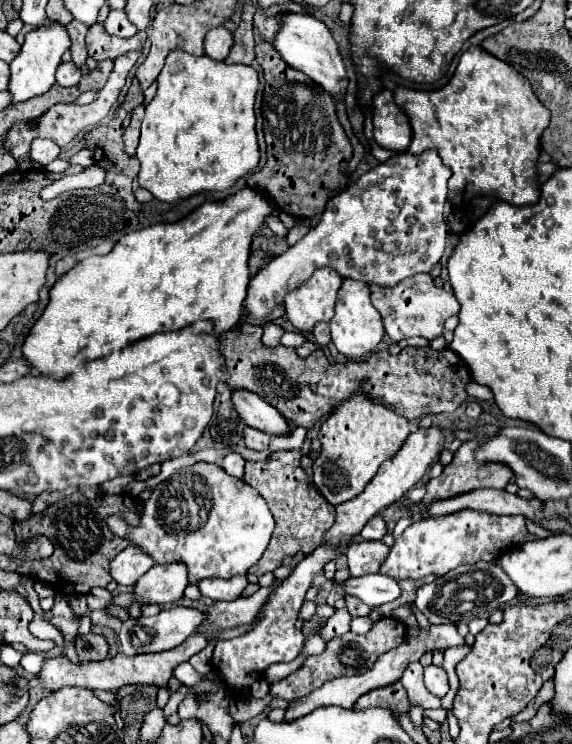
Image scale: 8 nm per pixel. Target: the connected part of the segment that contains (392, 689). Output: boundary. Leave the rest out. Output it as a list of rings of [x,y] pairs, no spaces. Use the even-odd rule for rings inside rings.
[[[401,681],[391,683],[387,687],[379,687],[375,691],[369,691],[367,695],[359,697],[355,703],[355,709],[367,709],[367,707],[389,707],[395,715],[399,715],[401,711],[409,709],[409,699],[407,699],[407,691],[401,685]]]

